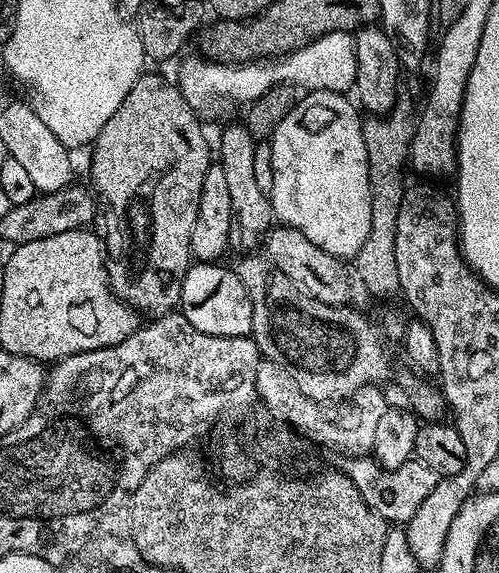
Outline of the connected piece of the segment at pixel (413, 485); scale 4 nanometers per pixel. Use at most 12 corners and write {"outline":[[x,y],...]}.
{"outline":[[372,455],[344,463],[363,502],[408,524],[439,477],[416,458],[383,468]]}

